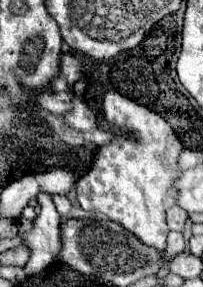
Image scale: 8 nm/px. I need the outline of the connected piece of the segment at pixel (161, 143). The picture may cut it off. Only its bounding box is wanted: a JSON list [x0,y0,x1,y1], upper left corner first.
[76,91,184,249]

